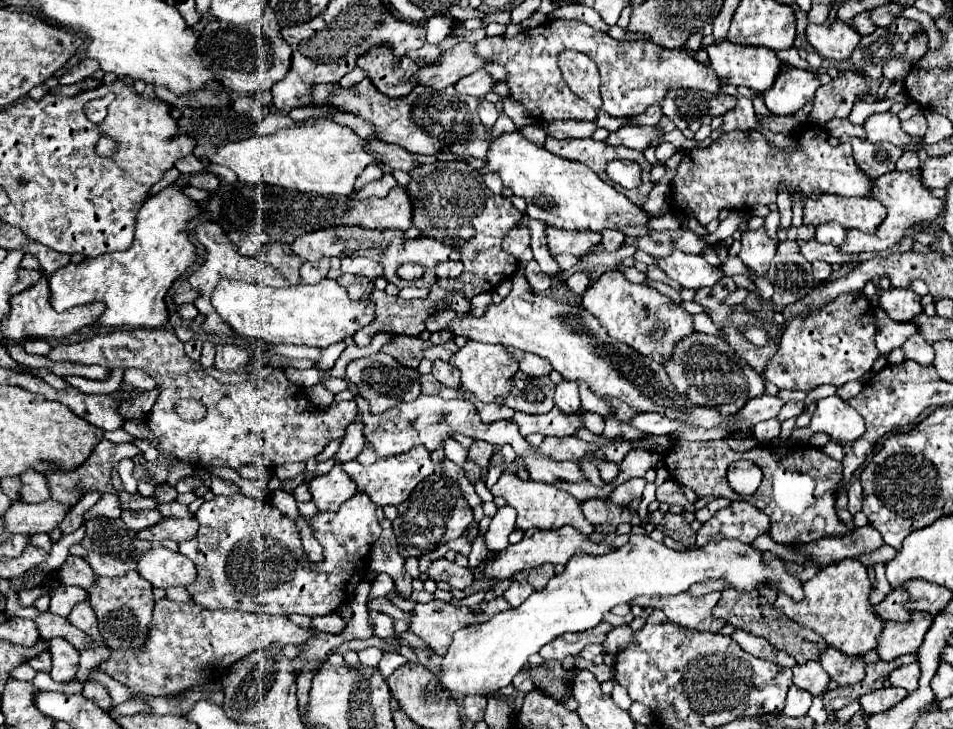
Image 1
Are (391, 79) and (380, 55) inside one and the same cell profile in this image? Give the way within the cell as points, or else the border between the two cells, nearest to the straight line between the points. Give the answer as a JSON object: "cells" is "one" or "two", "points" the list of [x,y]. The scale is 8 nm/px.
{"cells":"one","points":[[387,67]]}

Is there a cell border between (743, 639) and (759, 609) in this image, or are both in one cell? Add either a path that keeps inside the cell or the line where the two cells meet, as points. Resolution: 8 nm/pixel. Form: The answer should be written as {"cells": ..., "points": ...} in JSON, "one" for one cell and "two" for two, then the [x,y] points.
{"cells":"two","points":[[736,629],[764,638],[777,650],[782,650],[789,654],[789,656],[792,656],[796,660],[796,665]]}

